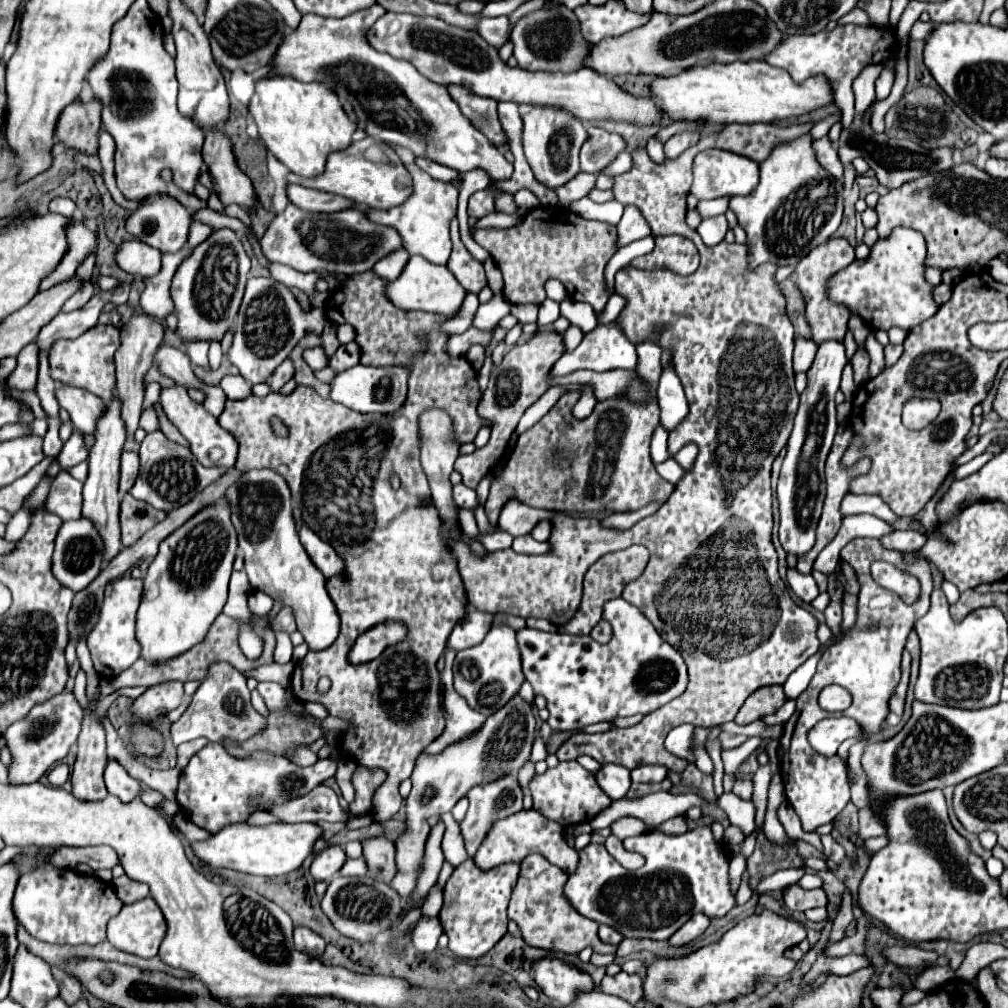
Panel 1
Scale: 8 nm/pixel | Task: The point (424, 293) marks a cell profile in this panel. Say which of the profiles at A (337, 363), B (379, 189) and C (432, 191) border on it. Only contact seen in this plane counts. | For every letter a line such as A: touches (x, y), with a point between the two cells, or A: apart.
A: apart
B: apart
C: touches (427, 260)

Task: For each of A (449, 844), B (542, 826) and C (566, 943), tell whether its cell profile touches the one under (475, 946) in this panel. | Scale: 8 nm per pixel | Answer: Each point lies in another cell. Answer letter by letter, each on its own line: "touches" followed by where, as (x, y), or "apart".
A: touches (461, 862)
B: touches (495, 866)
C: touches (512, 891)

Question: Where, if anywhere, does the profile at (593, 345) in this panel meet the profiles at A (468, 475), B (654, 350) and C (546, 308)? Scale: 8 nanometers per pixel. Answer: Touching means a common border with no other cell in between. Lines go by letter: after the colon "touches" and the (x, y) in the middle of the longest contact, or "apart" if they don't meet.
A: touches (554, 365)
B: touches (636, 357)
C: apart

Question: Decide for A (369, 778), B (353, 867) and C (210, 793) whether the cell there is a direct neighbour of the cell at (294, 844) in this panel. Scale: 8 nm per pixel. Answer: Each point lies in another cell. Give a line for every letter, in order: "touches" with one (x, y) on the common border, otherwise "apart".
A: apart
B: apart
C: touches (227, 823)

